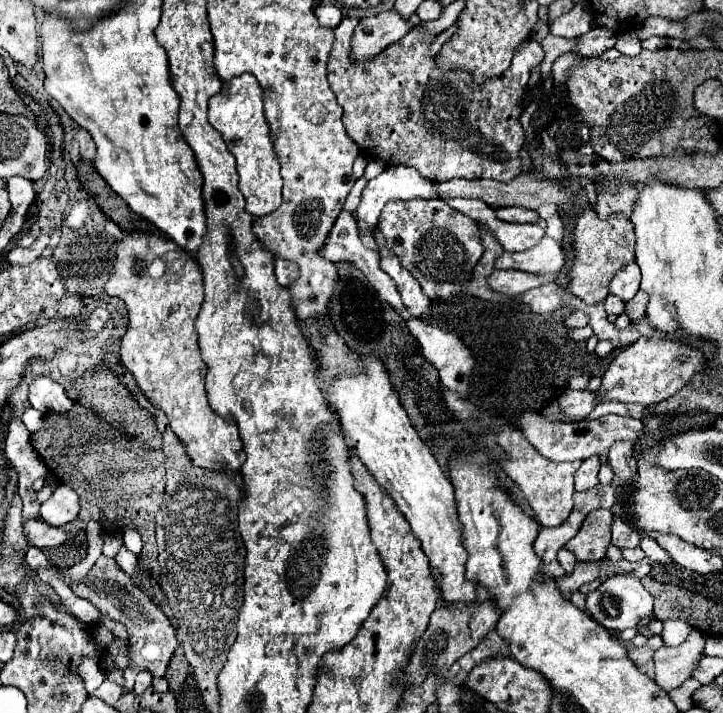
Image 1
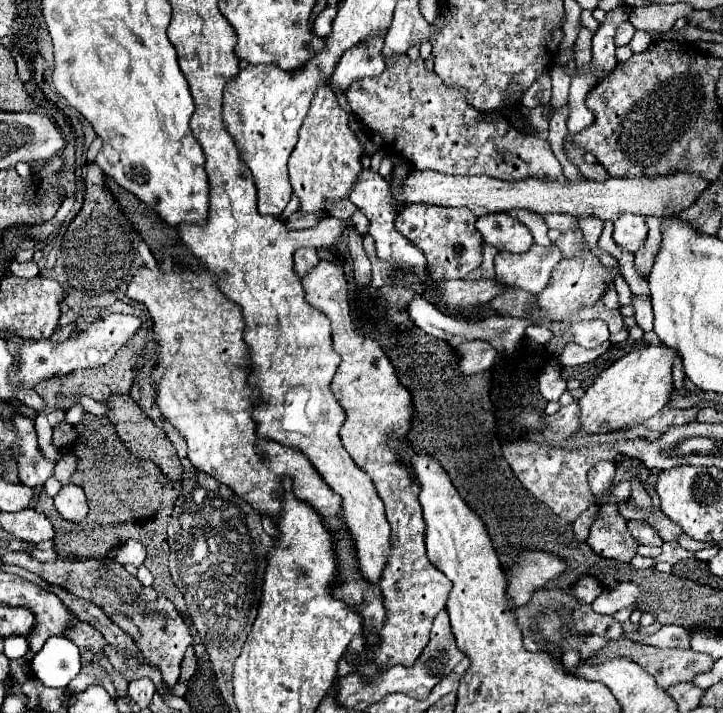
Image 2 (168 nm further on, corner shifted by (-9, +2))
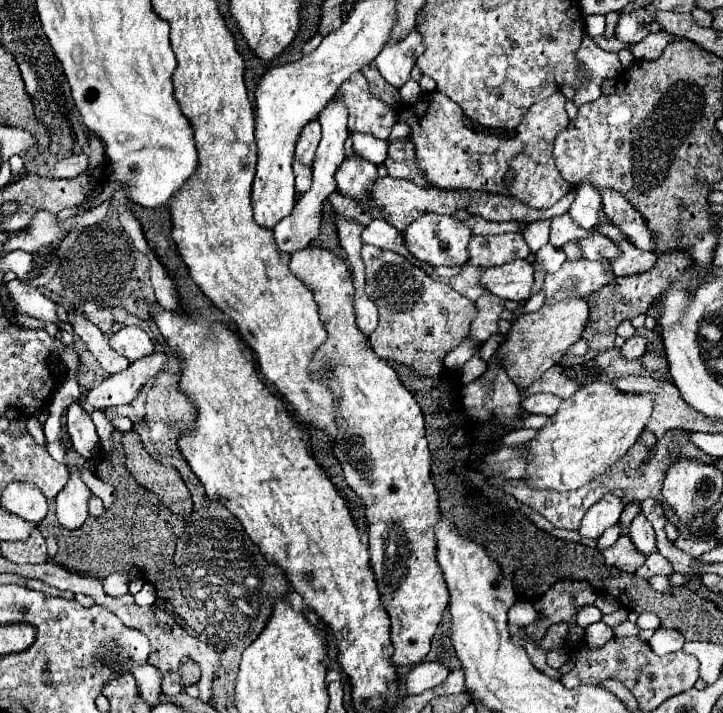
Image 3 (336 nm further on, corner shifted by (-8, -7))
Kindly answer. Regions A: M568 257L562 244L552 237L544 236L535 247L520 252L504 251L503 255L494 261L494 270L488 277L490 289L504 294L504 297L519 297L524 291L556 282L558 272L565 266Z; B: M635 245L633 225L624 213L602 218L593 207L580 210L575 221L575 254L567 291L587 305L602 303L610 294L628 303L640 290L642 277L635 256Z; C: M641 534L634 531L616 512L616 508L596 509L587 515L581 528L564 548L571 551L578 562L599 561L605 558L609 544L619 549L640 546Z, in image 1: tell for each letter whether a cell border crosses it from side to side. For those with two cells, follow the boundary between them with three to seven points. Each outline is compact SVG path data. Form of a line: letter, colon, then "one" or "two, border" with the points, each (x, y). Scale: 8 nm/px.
A: two, border (495, 269), (513, 268), (538, 274), (557, 272)
B: two, border (636, 261), (630, 262), (612, 277), (608, 284), (610, 293)
C: two, border (612, 510), (611, 527), (612, 543)

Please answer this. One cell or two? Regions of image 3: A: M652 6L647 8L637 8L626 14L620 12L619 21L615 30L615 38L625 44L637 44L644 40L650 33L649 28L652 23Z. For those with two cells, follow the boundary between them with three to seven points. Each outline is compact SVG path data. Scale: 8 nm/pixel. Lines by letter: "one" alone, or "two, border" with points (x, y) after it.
A: one

